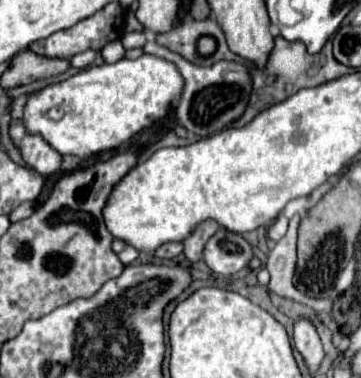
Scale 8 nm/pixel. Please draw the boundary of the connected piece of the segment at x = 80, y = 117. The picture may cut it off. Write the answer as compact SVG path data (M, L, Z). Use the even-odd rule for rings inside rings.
M142 54L136 60L122 58L114 64L84 68L66 80L46 84L28 94L22 112L22 124L28 134L42 136L56 152L72 156L92 156L128 142L142 128L166 116L170 104L180 96L184 80L172 62ZM64 108L60 120L48 118L48 110Z

